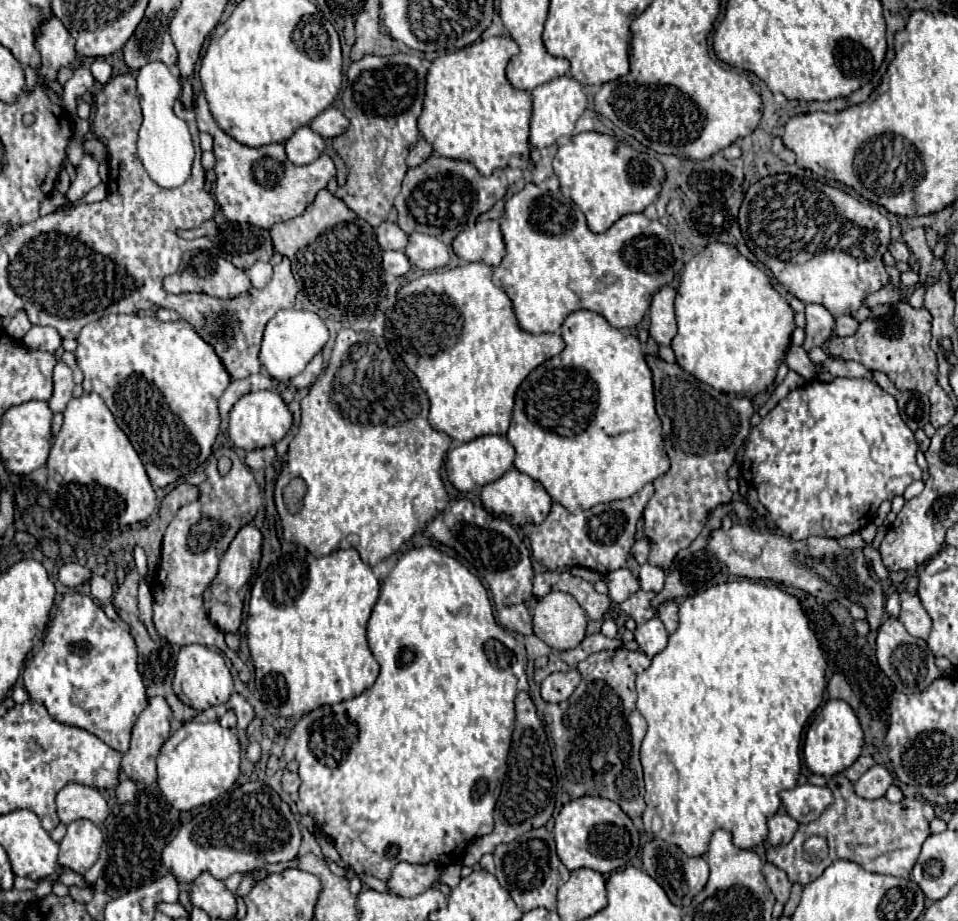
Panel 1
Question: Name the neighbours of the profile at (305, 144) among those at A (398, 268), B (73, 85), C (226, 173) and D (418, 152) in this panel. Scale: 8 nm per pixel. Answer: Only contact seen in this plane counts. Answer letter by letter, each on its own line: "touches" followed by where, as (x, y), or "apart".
A: apart
B: apart
C: touches (300, 164)
D: apart

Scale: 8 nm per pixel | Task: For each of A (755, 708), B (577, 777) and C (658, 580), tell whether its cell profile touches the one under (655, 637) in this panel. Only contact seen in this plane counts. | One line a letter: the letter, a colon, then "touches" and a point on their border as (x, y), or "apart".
A: touches (663, 648)
B: touches (644, 653)
C: apart

